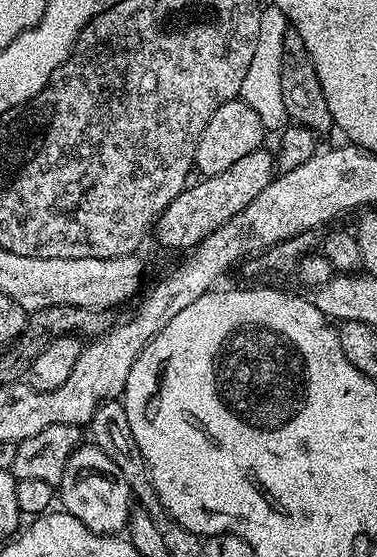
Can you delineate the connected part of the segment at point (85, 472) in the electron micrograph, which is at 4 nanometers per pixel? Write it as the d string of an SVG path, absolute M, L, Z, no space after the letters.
M85 441L74 449L67 461L67 469L63 469L59 503L68 515L83 521L83 525L87 525L87 529L97 535L116 535L128 528L129 512L135 501L115 461L111 461L111 457L107 457L107 453L103 453L103 449L99 449L96 443Z

